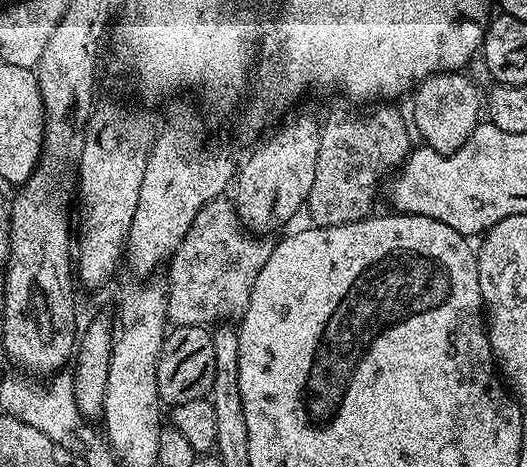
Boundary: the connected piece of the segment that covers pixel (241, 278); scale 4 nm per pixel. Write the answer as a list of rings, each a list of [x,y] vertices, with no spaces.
[[[224,200],[208,201],[200,208],[198,215],[194,215],[194,223],[190,223],[190,231],[186,231],[172,260],[167,262],[168,319],[173,326],[212,327],[217,323],[231,322],[228,321],[231,317],[239,318],[250,303],[250,291],[254,291],[254,279],[258,279],[258,271],[262,271],[262,267],[266,267],[266,259],[270,259],[273,242],[267,236],[247,232],[240,224],[235,204],[231,200]]]

